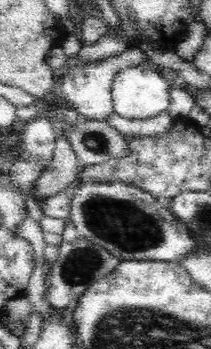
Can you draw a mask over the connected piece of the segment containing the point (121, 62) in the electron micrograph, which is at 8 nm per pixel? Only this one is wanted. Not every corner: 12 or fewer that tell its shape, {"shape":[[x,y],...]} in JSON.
{"shape":[[129,45],[94,64],[75,65],[60,79],[63,97],[81,118],[114,112],[115,74],[151,65]]}

